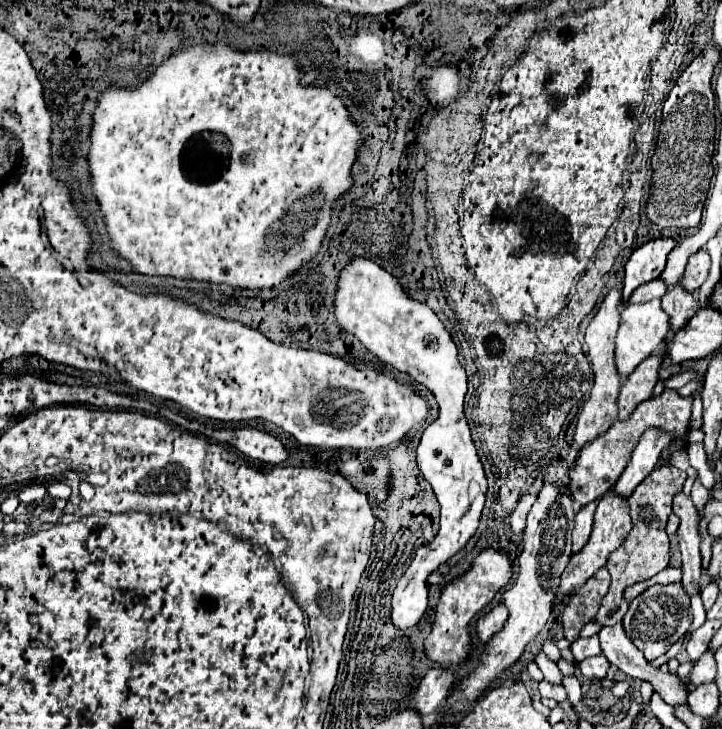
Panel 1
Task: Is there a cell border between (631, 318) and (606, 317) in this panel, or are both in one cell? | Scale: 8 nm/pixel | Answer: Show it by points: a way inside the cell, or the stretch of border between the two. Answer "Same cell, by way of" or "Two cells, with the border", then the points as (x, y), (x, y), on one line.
Two cells, with the border (620, 307), (621, 320), (615, 337), (615, 363), (616, 370), (618, 371), (618, 376), (621, 378), (622, 382)

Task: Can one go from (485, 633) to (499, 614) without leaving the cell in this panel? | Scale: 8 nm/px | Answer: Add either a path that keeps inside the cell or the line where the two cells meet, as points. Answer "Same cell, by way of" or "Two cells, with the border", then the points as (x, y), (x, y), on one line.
Same cell, by way of (489, 622)

